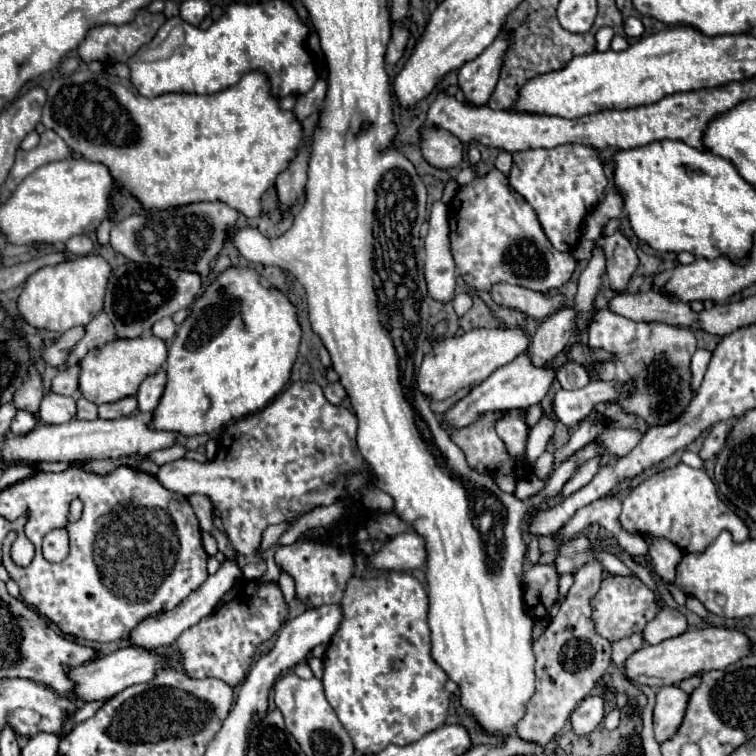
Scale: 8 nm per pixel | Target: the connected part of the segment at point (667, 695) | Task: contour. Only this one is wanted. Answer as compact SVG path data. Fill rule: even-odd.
M660 687L654 705L654 737L658 743L668 741L680 727L684 711L688 705L688 695L676 687Z

